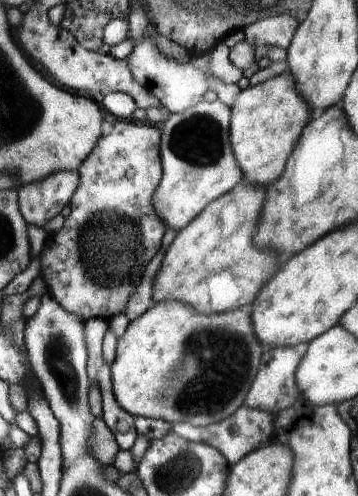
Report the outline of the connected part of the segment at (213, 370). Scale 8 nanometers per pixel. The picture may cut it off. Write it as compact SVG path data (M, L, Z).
M179 301L152 303L118 338L116 355L110 366L112 391L117 404L133 417L206 427L231 417L244 404L260 370L264 351L246 308L202 315Z

